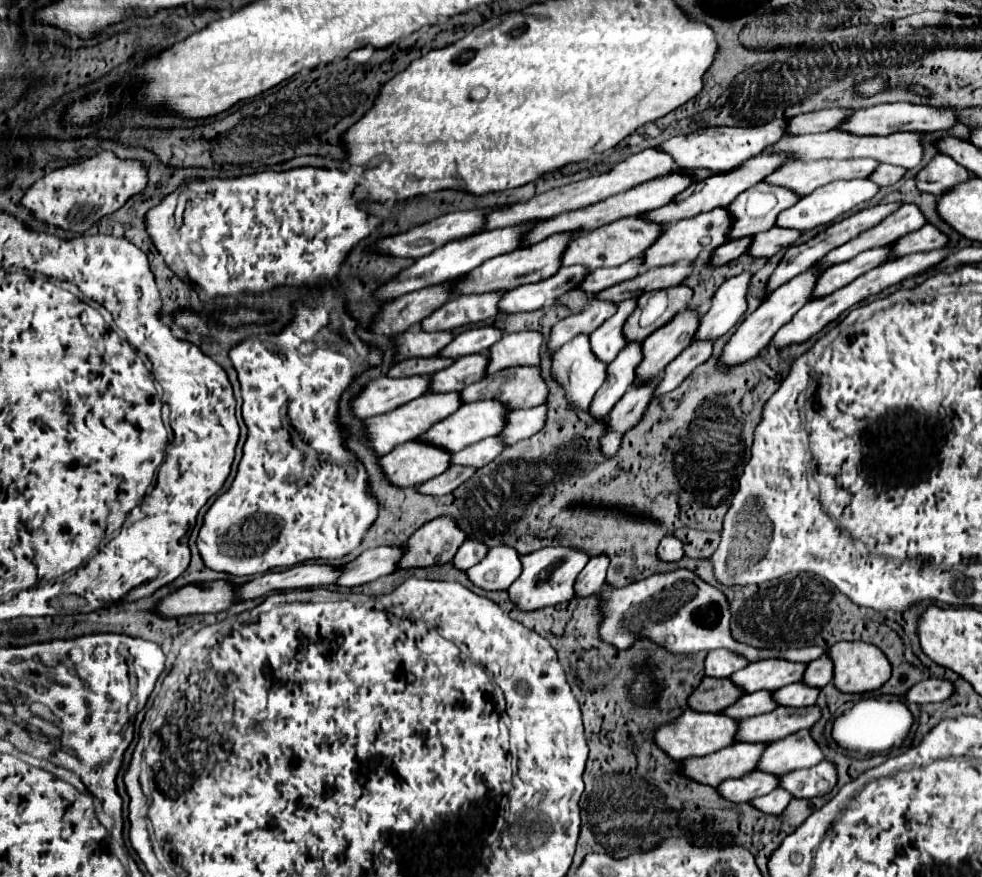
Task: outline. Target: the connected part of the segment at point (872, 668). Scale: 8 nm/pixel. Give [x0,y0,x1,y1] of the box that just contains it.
[829,641,891,693]

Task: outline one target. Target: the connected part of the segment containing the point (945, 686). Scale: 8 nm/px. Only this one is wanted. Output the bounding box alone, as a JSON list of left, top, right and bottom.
[905,679,955,703]

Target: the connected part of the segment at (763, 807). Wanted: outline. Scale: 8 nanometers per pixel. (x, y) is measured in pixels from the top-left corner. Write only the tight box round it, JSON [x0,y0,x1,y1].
[751,789,793,815]

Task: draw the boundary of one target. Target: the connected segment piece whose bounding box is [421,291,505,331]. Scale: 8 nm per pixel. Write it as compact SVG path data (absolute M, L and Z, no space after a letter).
M505 291L459 295L421 321L423 331L453 331L465 323L479 323L497 315Z

